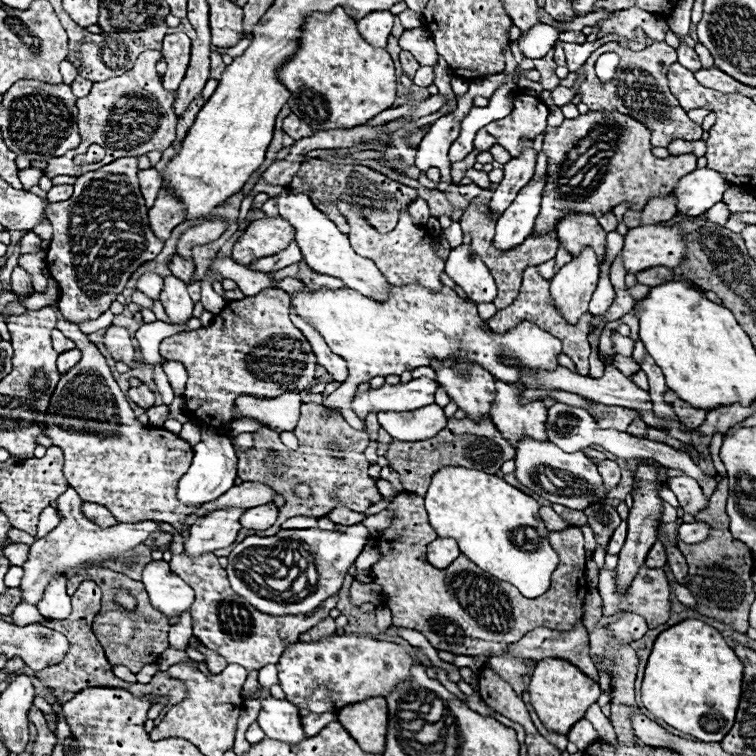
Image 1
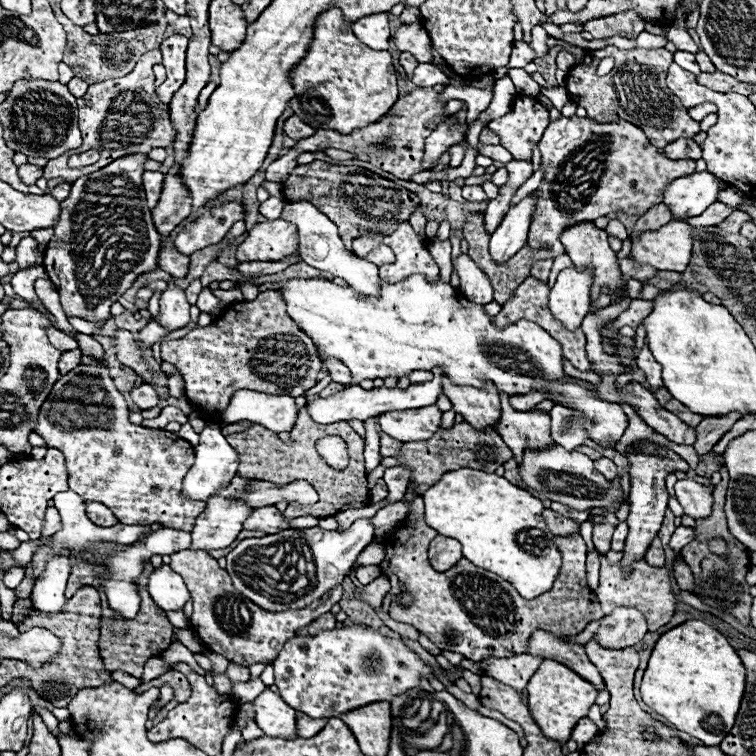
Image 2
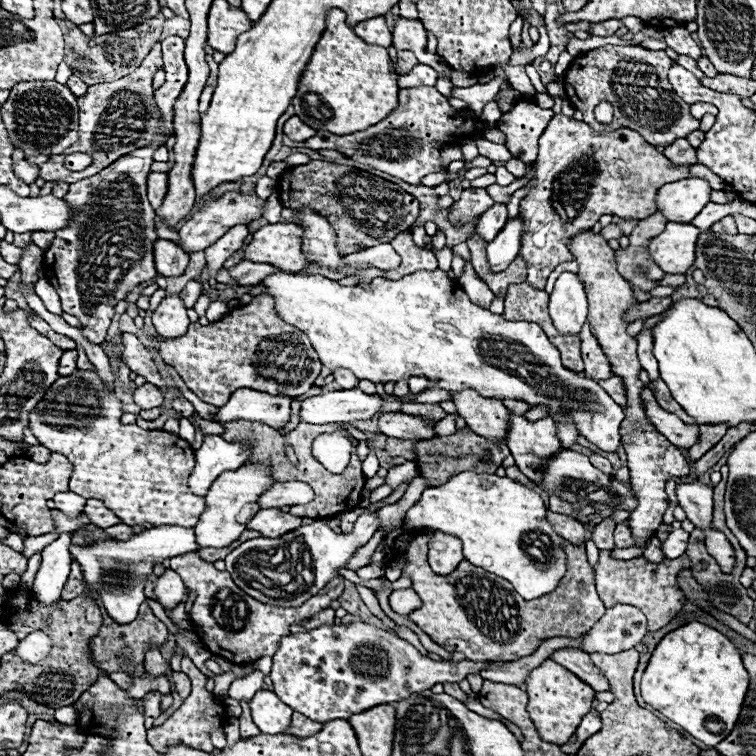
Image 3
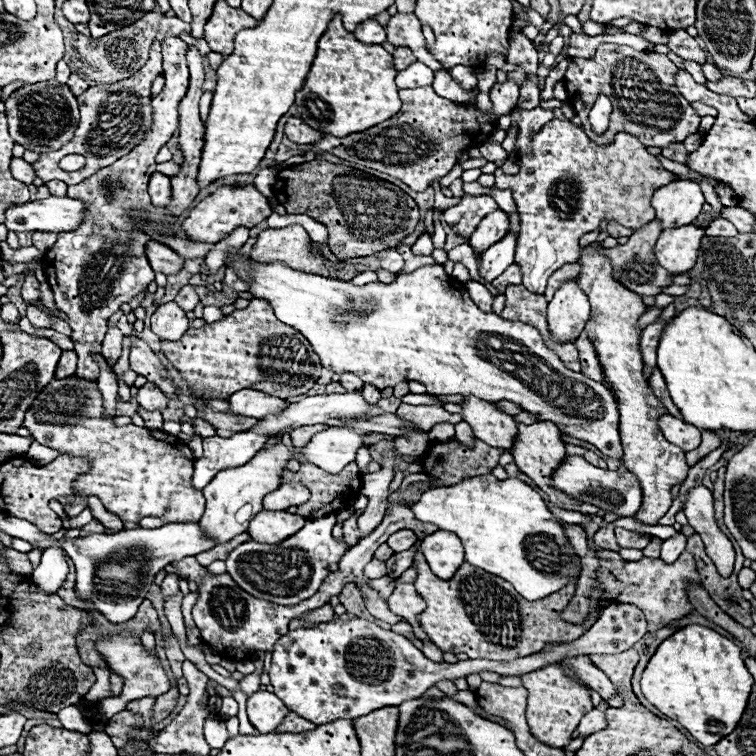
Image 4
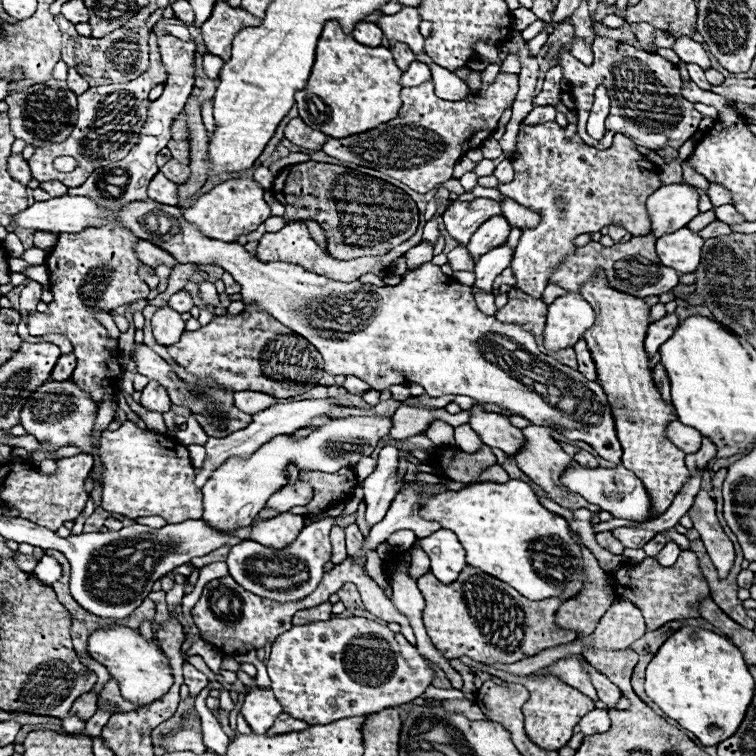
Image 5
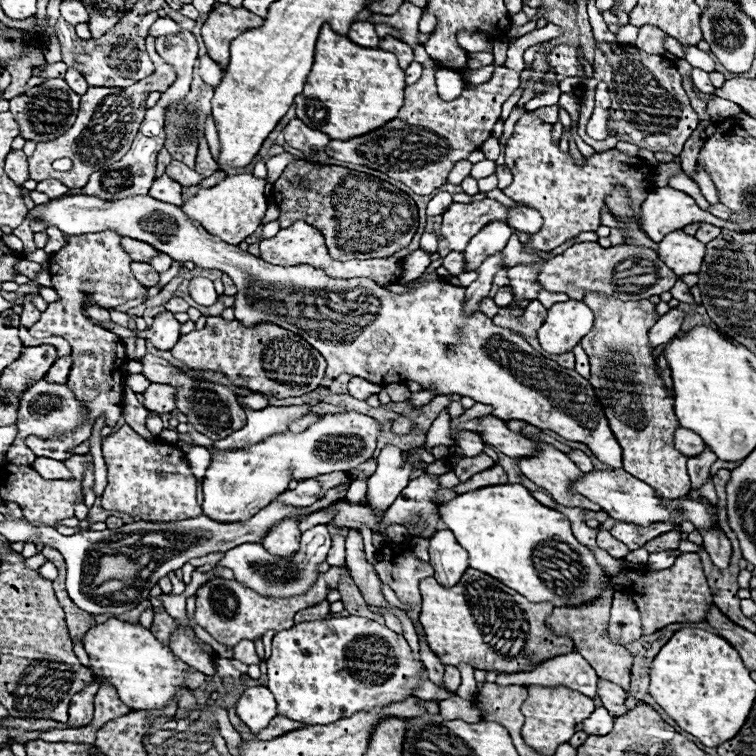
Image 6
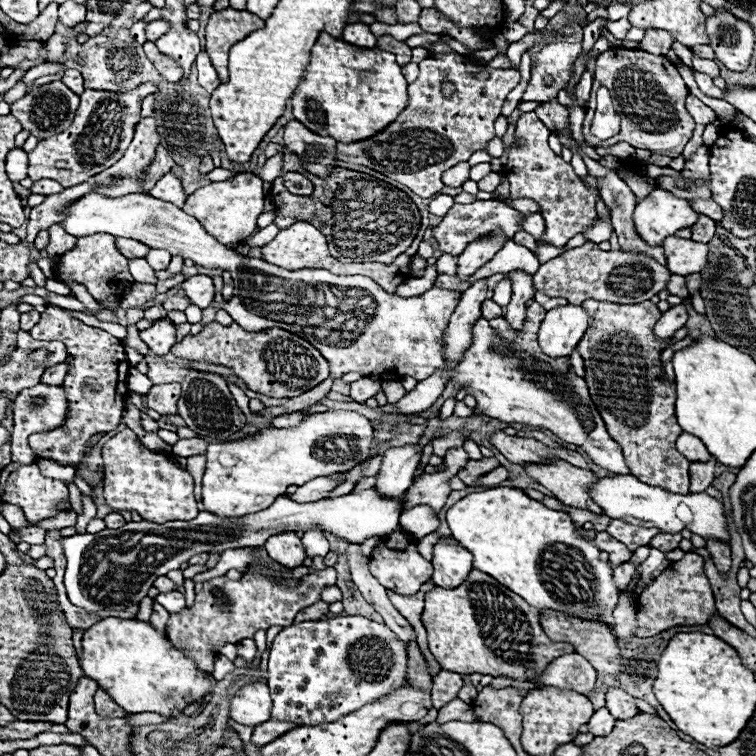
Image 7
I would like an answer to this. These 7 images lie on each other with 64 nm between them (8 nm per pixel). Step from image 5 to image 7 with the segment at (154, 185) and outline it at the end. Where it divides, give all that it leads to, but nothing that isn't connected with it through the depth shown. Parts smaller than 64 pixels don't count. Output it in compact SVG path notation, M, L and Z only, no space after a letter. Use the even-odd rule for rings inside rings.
M166 174L162 180L156 182L156 186L150 190L150 196L158 196L160 200L170 200L172 204L178 204L180 208L186 202L186 194L182 190L180 180L174 174Z

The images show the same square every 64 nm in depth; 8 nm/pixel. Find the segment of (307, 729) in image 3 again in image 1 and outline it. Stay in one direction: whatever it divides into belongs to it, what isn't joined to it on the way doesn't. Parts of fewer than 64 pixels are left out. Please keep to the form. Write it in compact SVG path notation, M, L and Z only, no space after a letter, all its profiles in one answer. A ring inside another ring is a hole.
M300 710L300 718L302 718L302 726L304 726L306 736L316 736L324 726L328 726L330 722L336 720L336 712L314 714L310 710Z

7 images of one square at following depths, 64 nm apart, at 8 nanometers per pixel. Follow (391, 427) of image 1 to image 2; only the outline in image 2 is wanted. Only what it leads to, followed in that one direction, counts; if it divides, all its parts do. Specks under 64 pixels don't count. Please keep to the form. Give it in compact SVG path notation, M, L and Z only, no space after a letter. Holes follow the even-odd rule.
M436 406L418 408L414 412L386 412L382 414L382 432L400 440L428 440L440 430L442 412Z

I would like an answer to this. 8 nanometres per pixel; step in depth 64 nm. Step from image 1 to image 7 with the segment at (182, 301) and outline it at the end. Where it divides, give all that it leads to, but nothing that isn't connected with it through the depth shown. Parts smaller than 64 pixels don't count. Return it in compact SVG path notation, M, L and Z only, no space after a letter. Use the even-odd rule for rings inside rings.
M160 318L148 330L142 330L140 332L140 338L148 344L148 348L154 354L164 356L176 344L176 326L168 318Z

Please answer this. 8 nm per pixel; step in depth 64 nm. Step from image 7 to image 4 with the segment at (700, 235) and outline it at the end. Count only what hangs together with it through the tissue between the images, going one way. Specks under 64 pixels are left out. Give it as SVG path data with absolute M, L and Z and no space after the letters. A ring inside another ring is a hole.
M716 218L706 228L706 236L736 236L736 234L738 234L738 230L734 228L734 224L724 218Z

